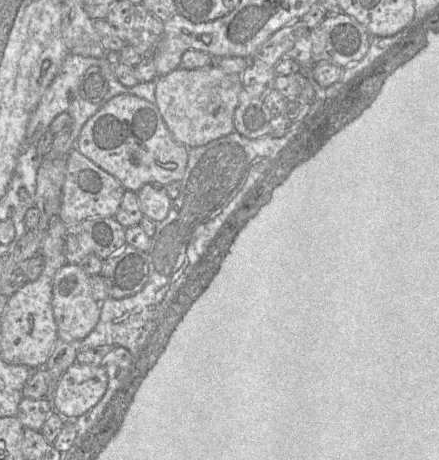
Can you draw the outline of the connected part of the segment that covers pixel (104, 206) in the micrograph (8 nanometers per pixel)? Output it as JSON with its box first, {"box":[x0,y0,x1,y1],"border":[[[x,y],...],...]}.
{"box":[58,149,126,225],"border":[[[72,149],[68,153],[66,161],[58,218],[65,225],[72,225],[89,218],[114,217],[126,191],[122,184],[77,149]]]}

